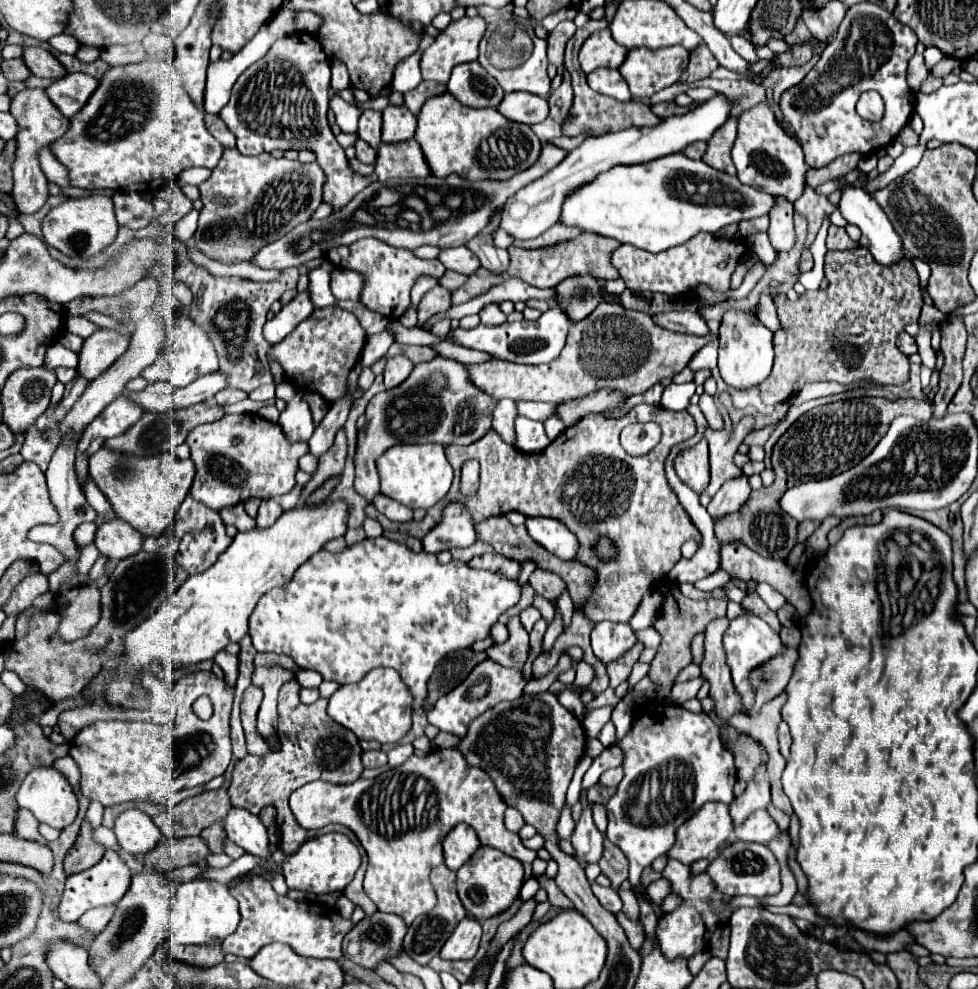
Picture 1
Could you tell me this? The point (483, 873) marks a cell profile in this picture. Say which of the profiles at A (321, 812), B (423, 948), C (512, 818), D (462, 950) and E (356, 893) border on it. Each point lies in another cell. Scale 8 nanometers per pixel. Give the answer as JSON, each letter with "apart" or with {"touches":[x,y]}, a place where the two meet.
{"A":{"touches":[503,853]},"B":{"touches":[458,895]},"C":"apart","D":{"touches":[474,917]},"E":"apart"}

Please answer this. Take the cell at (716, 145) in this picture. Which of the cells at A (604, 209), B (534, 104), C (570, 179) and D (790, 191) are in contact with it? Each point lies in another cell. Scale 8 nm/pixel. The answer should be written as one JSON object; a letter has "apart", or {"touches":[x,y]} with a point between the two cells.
{"A":{"touches":[717,168]},"B":"apart","C":{"touches":[718,129]},"D":{"touches":[733,146]}}

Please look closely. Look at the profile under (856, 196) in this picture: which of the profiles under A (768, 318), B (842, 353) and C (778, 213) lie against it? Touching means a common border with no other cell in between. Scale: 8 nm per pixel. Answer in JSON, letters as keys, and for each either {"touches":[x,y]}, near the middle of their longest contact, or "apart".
{"A":"apart","B":{"touches":[878,261]},"C":"apart"}

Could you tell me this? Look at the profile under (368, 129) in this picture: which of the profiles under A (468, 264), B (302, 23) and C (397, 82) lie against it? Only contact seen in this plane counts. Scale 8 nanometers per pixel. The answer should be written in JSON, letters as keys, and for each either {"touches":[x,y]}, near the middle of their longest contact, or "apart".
{"A":"apart","B":"apart","C":"apart"}

